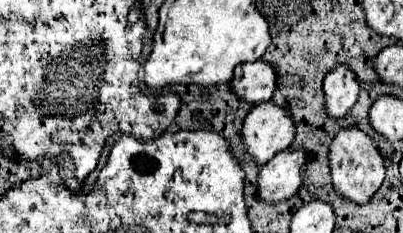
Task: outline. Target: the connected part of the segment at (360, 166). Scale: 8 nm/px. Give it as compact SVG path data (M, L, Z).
M342 128L336 134L336 138L330 144L328 162L330 162L332 188L348 202L354 202L358 206L368 204L374 198L374 194L378 192L378 188L382 186L384 172L386 172L384 160L380 156L378 148L372 144L372 140L358 128Z

